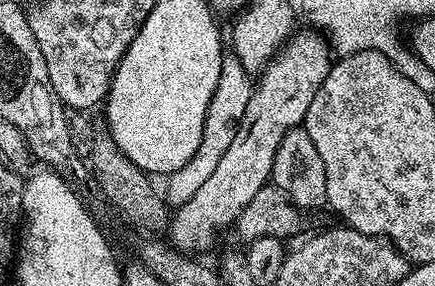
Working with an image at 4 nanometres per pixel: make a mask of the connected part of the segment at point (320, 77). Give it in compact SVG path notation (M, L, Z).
M318 29L305 30L295 30L257 76L244 117L240 117L234 127L234 136L228 141L228 149L224 149L224 157L220 157L208 181L204 181L188 201L177 204L168 228L168 239L179 251L198 253L194 251L208 250L225 227L233 228L244 205L271 182L276 149L280 149L284 133L305 120L308 105L312 105L312 97L316 97L332 66L332 48L327 36Z

